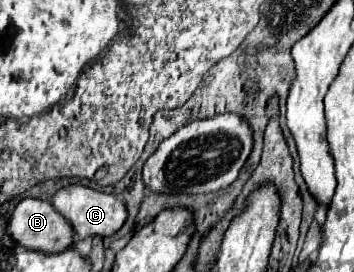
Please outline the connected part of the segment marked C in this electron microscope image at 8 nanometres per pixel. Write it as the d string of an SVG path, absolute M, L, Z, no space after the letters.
M69 184L65 188L59 188L53 194L51 204L71 224L75 238L81 238L81 240L87 236L111 236L123 226L123 222L127 218L125 204L117 196L97 192L97 190L93 190L89 186L81 186L81 184Z

